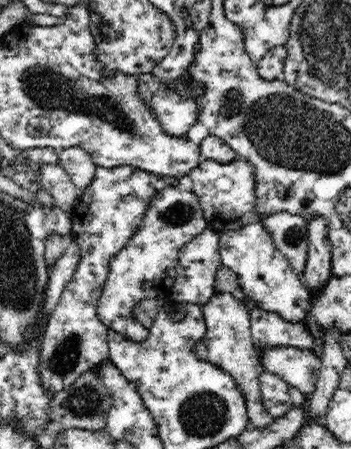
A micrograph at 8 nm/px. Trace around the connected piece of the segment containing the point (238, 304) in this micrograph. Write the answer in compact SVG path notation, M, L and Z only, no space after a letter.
M224 292L224 294L212 295L210 301L201 306L201 310L206 321L206 335L195 345L195 354L234 376L238 388L241 388L242 395L245 396L249 421L253 423L254 428L269 425L274 419L266 413L261 402L258 360L252 345L251 317L247 304L242 298Z

